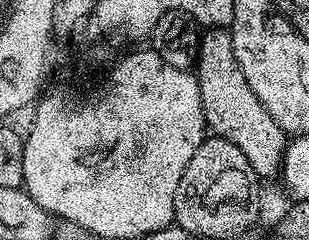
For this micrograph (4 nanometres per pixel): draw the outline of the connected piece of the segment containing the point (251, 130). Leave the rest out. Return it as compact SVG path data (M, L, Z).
M212 26L201 35L194 75L200 87L207 131L211 135L226 138L226 142L234 142L234 146L246 154L246 162L250 162L257 177L279 177L284 164L286 133L278 126L278 122L274 122L274 118L270 118L266 106L258 102L258 94L250 90L250 82L246 82L246 74L242 74L238 58L234 58L234 42L227 27Z

